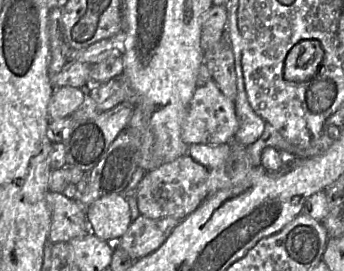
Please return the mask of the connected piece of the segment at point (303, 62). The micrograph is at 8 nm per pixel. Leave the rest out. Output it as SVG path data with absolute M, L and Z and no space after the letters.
M305 39L289 51L284 64L284 78L292 82L304 82L318 71L324 50L318 40Z

